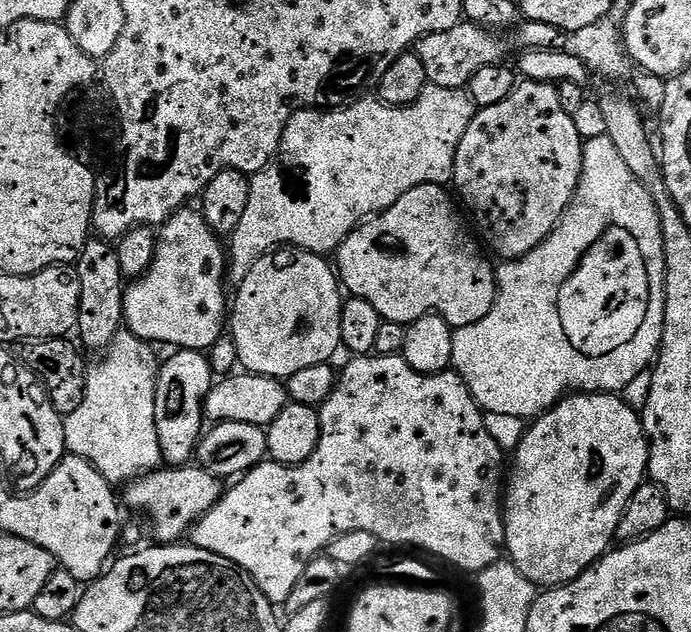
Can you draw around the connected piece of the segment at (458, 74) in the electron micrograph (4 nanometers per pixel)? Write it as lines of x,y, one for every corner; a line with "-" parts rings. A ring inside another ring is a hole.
461,22
450,30
423,36
421,40
416,41
414,51
418,58
422,58
422,66
426,70
429,84
467,89
470,78
474,78
478,70
501,63
505,59
503,56
507,54
508,48
500,36
503,35
480,24

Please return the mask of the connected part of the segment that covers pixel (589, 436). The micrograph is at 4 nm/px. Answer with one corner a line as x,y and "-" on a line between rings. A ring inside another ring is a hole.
572,394
556,404
550,411
537,416
531,421
520,445
510,460
510,475
506,480
506,491
502,496
504,513
504,547
507,559
516,565
516,569
532,584
547,590
562,584
574,582
596,560
604,557
604,553
613,547
616,540
618,522
622,522
622,514
634,498
634,494
645,483
648,470
648,438
644,434
644,421
641,413
630,406
616,394

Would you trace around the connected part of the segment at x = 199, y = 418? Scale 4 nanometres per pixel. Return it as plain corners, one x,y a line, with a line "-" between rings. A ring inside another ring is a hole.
176,350
173,356
163,361
157,378
157,394
154,398
154,421
157,426
158,444
161,446
161,458
168,466
188,466
193,463
196,448
200,445
200,437
206,428
204,415
204,400
212,389
214,375
212,376
212,364
207,360
204,352
190,352

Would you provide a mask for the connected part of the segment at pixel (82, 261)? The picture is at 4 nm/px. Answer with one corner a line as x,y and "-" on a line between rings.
100,238
89,239
88,245
74,265
74,275
80,287
80,305
75,331
80,332
79,343
85,349
106,350
122,330
124,324
124,290
126,278
118,266
118,254
111,243

